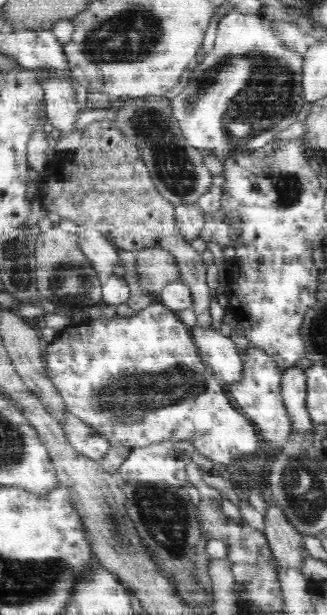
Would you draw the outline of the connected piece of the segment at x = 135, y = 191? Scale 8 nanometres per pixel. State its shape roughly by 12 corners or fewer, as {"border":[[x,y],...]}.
{"border":[[110,119],[50,162],[43,207],[112,246],[160,247],[210,327],[207,266]]}

